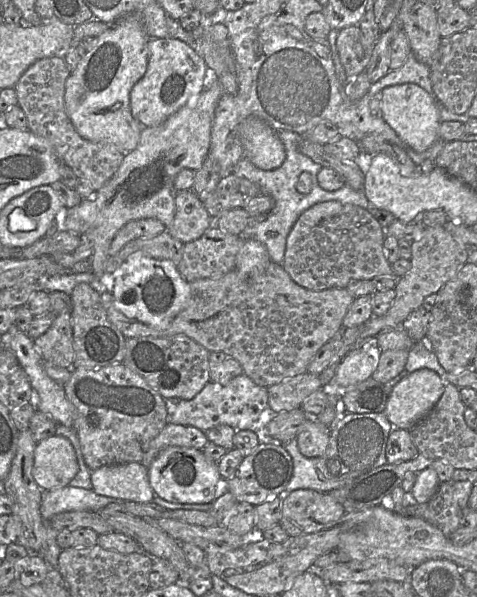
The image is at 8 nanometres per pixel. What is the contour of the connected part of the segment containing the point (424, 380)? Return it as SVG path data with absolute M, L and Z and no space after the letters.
M416 370L394 386L384 413L393 428L411 430L434 408L444 388L445 382L435 371Z

